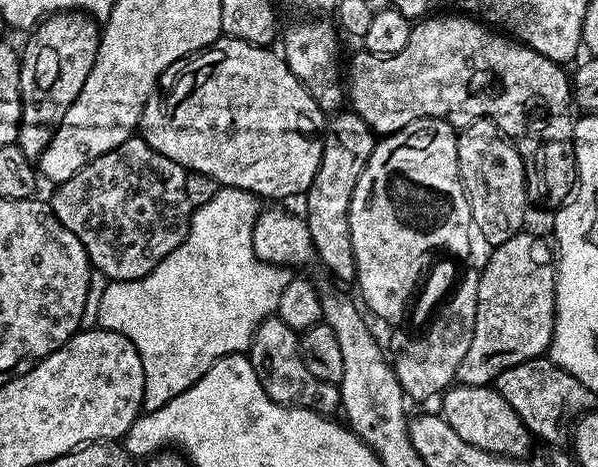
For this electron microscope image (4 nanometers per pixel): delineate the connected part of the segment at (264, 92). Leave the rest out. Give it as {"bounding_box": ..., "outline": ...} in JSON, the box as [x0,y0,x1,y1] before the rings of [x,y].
{"bounding_box":[141,36,327,202],"outline":[[[225,36],[184,62],[171,65],[143,106],[141,139],[182,168],[211,174],[226,188],[247,190],[269,202],[285,202],[288,196],[304,197],[323,158],[327,116],[311,98],[309,89],[291,74],[284,55],[276,56],[273,51],[272,47],[260,48]]]}

